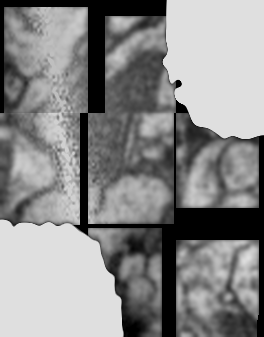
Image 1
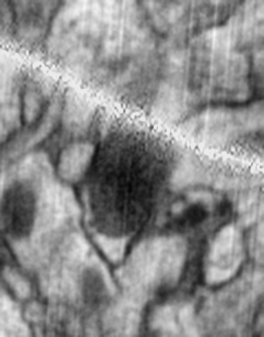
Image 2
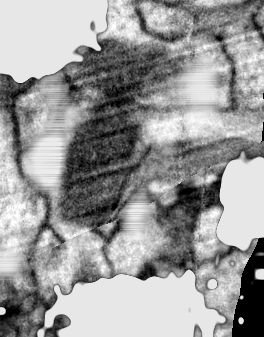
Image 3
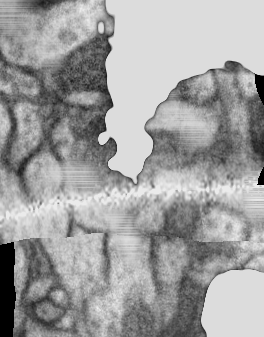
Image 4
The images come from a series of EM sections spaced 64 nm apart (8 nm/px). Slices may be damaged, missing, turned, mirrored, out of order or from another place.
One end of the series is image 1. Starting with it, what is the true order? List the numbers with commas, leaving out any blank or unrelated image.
1, 2, 3, 4

